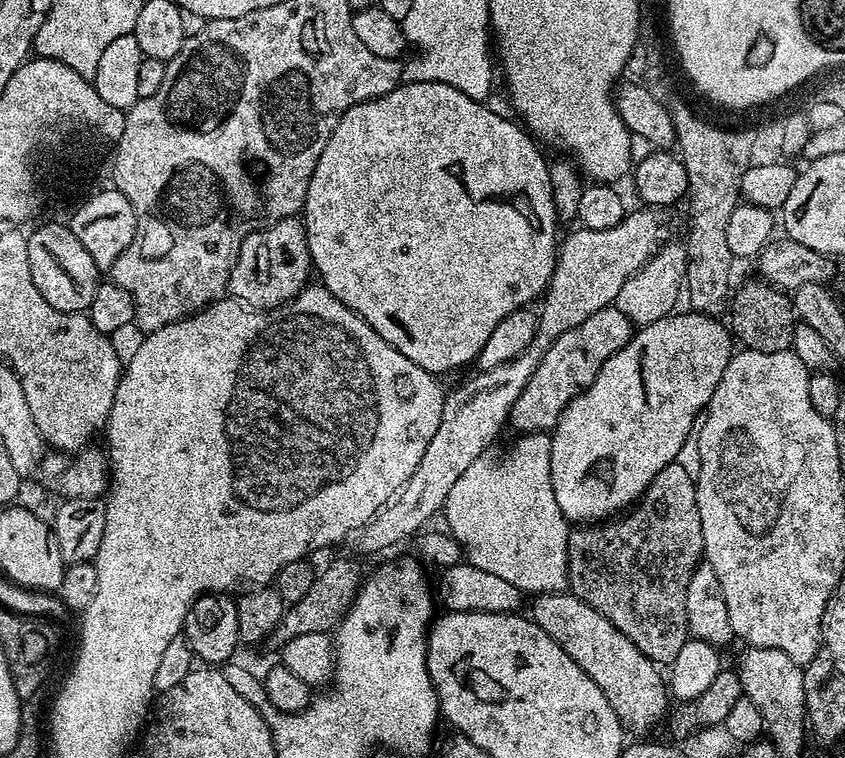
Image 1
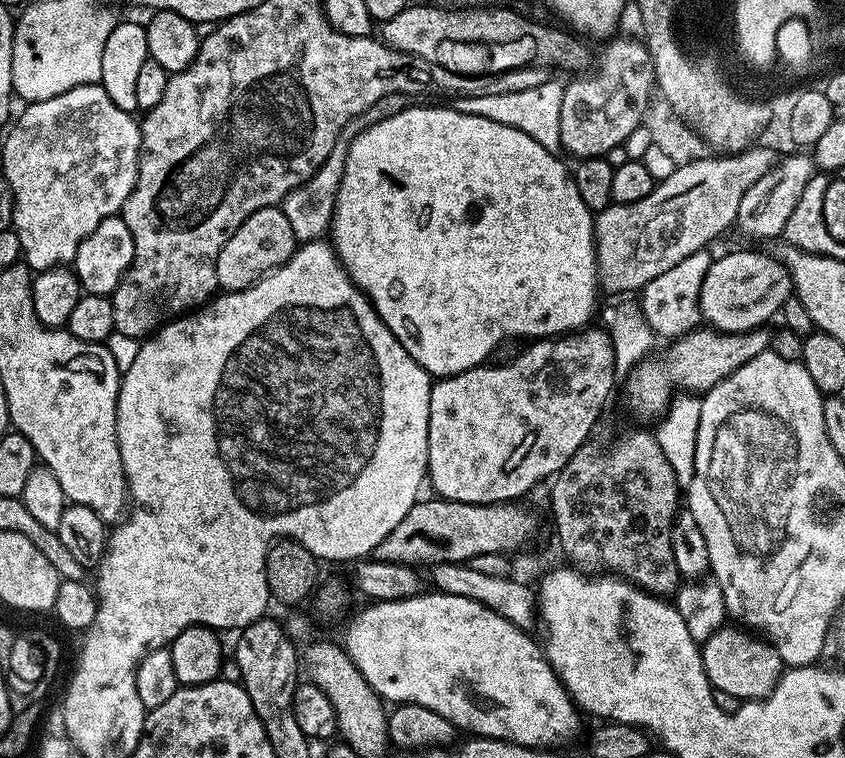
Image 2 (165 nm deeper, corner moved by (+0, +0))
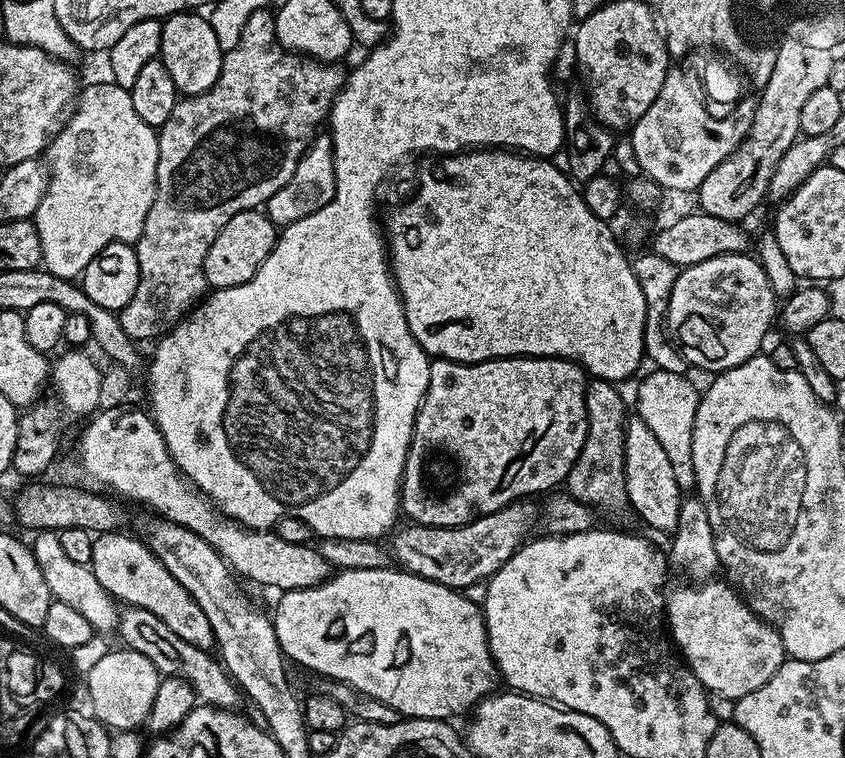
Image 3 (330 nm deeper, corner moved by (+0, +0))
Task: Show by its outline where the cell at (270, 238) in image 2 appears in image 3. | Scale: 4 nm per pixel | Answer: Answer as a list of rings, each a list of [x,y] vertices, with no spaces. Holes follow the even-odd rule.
[[[251,208],[245,212],[234,214],[222,230],[218,230],[218,238],[206,250],[206,262],[204,263],[204,277],[208,288],[229,288],[230,286],[242,286],[242,282],[250,282],[254,274],[258,274],[258,266],[270,258],[270,254],[276,248],[278,227],[269,218],[264,210]]]

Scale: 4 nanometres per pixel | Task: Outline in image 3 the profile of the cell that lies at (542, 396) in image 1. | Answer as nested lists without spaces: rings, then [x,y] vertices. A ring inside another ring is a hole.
[[[507,356],[501,360],[487,360],[477,364],[459,364],[453,360],[433,359],[430,363],[430,382],[416,415],[410,450],[406,454],[404,477],[400,483],[400,506],[403,515],[408,515],[407,519],[411,523],[424,524],[427,528],[457,528],[469,524],[479,516],[494,514],[499,508],[504,508],[521,498],[535,497],[535,492],[548,494],[557,486],[563,485],[586,442],[586,390],[589,383],[589,377],[575,360],[559,360],[557,356]]]

